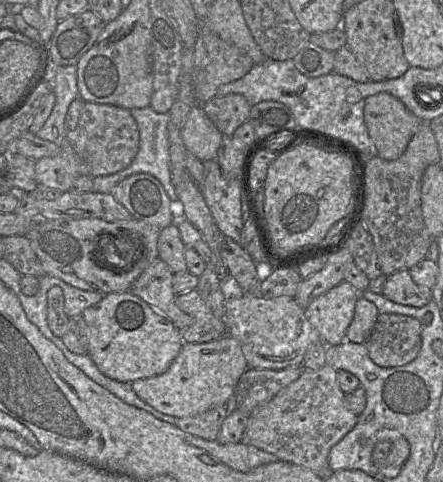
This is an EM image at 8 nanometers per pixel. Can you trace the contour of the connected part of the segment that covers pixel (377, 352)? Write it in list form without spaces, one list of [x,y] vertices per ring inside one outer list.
[[[379,314],[373,331],[364,343],[371,360],[379,367],[394,368],[412,362],[421,349],[421,324],[411,317],[400,314]]]

